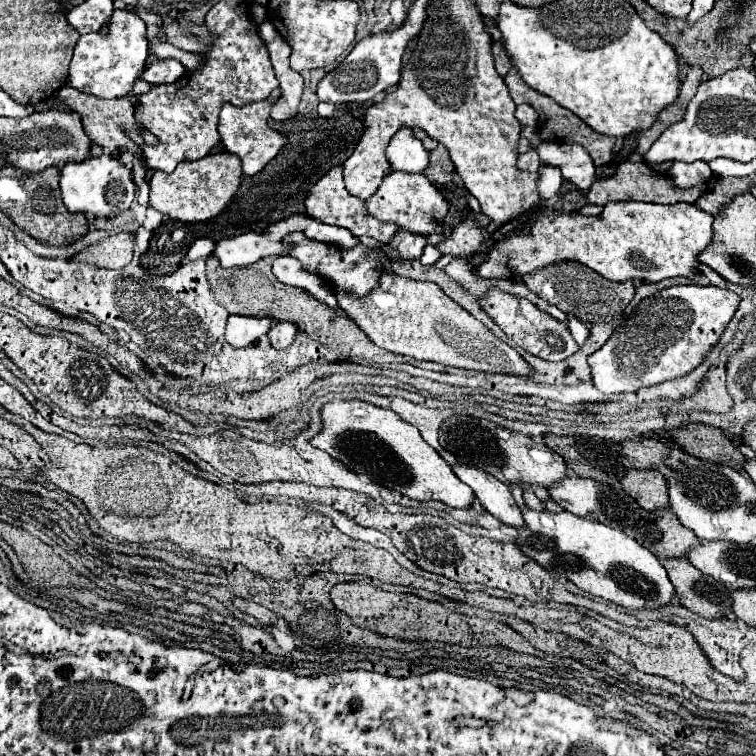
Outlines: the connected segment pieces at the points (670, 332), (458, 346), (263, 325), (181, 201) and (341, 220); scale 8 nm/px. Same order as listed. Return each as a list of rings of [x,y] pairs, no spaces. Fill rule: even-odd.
[[[671,286],[641,300],[635,306],[633,314],[627,318],[627,322],[623,322],[613,332],[613,336],[597,352],[589,356],[587,362],[591,366],[593,384],[605,394],[617,394],[617,392],[635,392],[643,386],[655,386],[665,380],[689,374],[703,362],[709,350],[717,344],[727,322],[733,318],[739,300],[741,298],[735,292],[717,286]]]
[[[383,270],[377,288],[373,288],[369,296],[353,298],[339,288],[333,288],[333,292],[339,308],[369,336],[373,344],[389,352],[479,372],[531,374],[529,364],[517,354],[517,350],[489,332],[433,282],[417,282]]]
[[[233,314],[227,320],[225,338],[235,348],[243,348],[247,344],[255,344],[255,342],[259,342],[259,338],[263,334],[269,332],[271,322],[273,320],[269,316],[249,318],[249,316],[237,316],[237,314]]]
[[[209,154],[201,160],[179,164],[173,174],[161,170],[151,176],[151,206],[161,214],[181,222],[203,222],[217,216],[233,198],[241,184],[241,160],[235,154]]]
[[[335,166],[309,192],[307,200],[305,200],[305,208],[307,214],[315,220],[321,220],[325,224],[333,224],[333,226],[341,226],[347,228],[353,236],[371,236],[381,244],[387,244],[395,232],[397,232],[397,224],[387,224],[381,220],[373,220],[367,212],[365,212],[365,202],[359,198],[353,198],[345,186],[343,186],[343,168],[342,166]]]

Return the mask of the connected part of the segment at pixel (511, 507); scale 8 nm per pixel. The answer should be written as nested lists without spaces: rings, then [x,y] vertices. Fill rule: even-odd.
[[[455,464],[451,468],[459,476],[459,480],[473,490],[481,506],[491,512],[499,522],[513,528],[519,528],[523,524],[521,510],[517,508],[507,484],[499,482],[495,476],[489,476],[489,472],[481,468],[469,468],[467,464]]]

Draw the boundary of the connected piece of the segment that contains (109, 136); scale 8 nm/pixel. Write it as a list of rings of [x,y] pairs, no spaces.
[[[63,86],[55,92],[55,100],[67,104],[73,112],[77,112],[83,120],[83,128],[87,132],[87,136],[99,144],[105,152],[119,152],[119,150],[139,150],[141,148],[137,144],[133,144],[123,130],[133,130],[133,128],[139,128],[137,126],[137,120],[133,120],[133,104],[131,100],[125,100],[125,98],[111,98],[111,100],[105,100],[105,98],[97,98],[97,96],[89,96],[85,92],[79,92],[71,86]]]

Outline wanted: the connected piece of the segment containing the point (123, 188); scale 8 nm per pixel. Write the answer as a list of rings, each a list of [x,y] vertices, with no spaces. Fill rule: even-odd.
[[[101,154],[97,158],[89,156],[83,162],[69,162],[61,170],[61,194],[69,212],[81,212],[87,216],[107,218],[123,210],[129,210],[135,198],[137,186],[133,182],[131,170],[125,168],[115,154]]]

